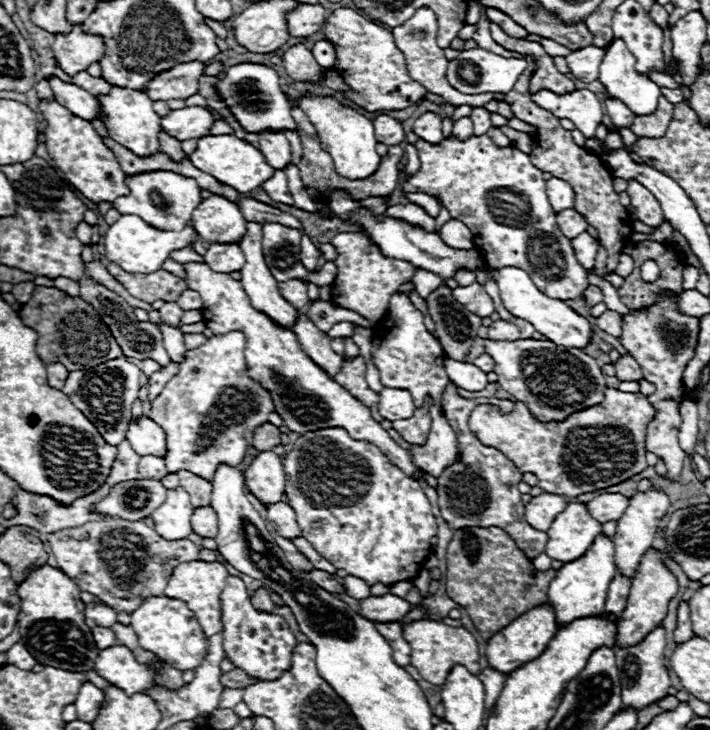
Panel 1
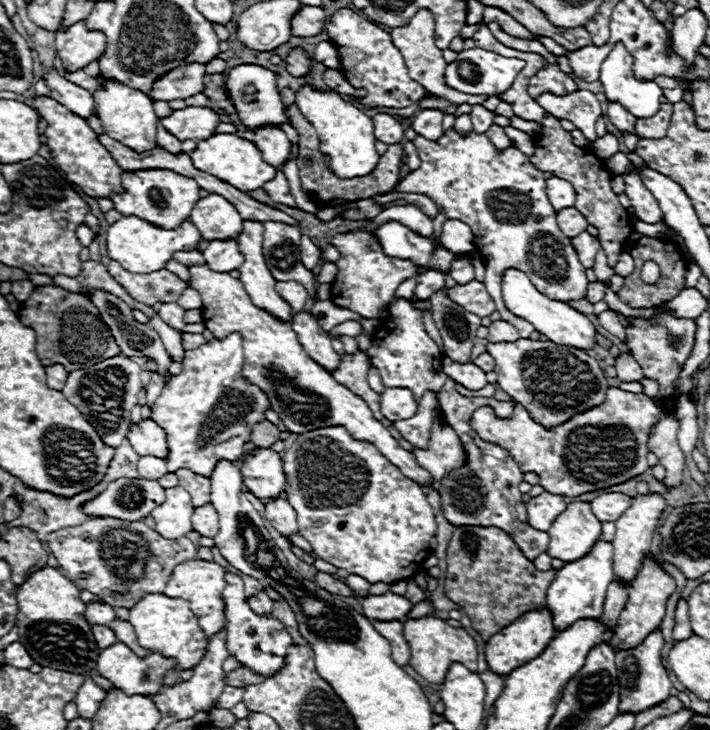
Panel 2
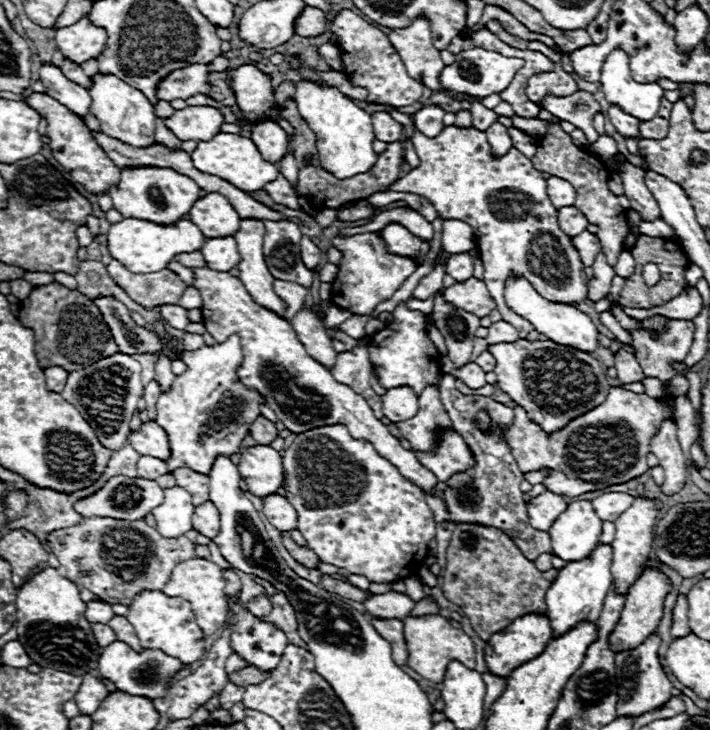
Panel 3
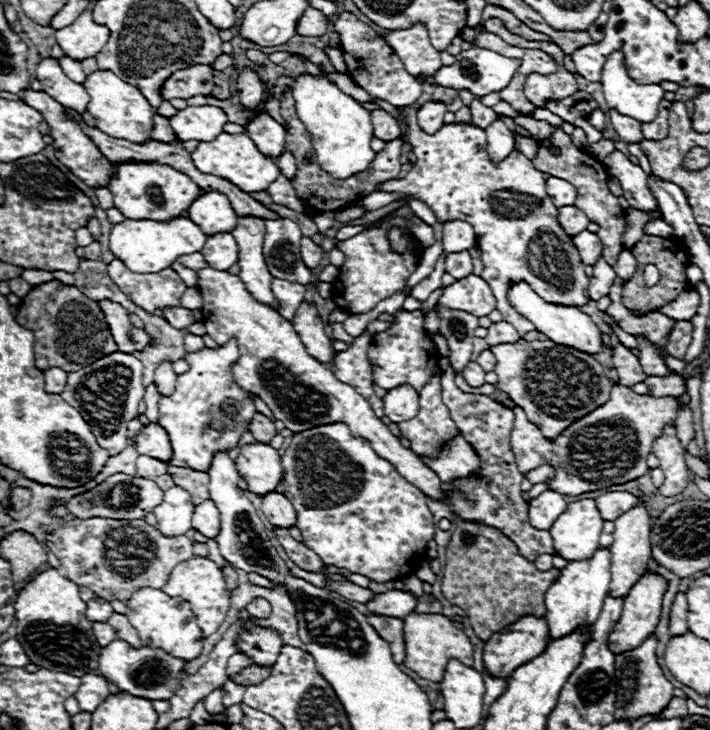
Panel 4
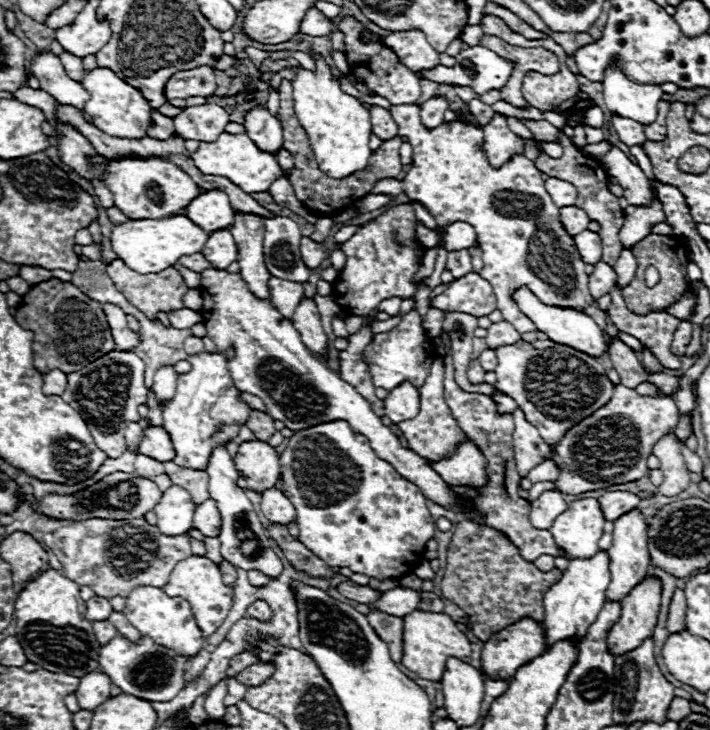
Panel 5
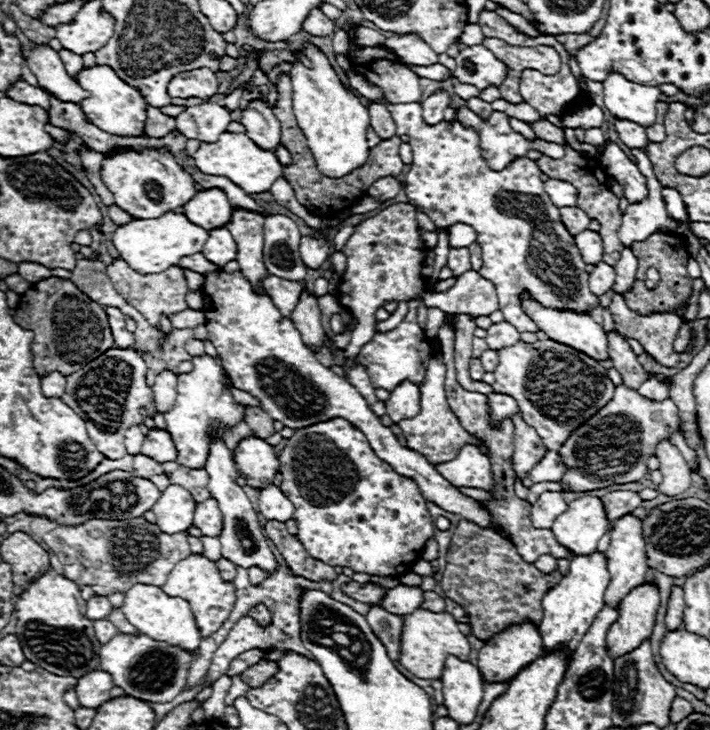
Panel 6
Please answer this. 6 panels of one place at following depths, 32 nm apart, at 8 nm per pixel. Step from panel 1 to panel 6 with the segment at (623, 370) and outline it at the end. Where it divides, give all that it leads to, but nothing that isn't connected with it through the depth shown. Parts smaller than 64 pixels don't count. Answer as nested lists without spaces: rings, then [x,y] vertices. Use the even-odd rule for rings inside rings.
[[[616,330],[608,332],[608,348],[610,348],[610,358],[614,368],[622,374],[622,380],[626,386],[638,390],[640,384],[648,378],[646,370],[638,362],[638,356],[632,352],[630,344],[618,334]]]

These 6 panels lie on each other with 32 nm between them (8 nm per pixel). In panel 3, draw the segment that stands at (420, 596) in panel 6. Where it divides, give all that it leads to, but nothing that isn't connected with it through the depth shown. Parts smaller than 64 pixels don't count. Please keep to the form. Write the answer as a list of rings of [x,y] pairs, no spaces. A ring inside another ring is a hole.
[[[390,590],[386,594],[370,596],[370,600],[364,602],[364,608],[368,616],[398,616],[398,620],[402,620],[412,612],[414,604],[416,602],[410,596]]]

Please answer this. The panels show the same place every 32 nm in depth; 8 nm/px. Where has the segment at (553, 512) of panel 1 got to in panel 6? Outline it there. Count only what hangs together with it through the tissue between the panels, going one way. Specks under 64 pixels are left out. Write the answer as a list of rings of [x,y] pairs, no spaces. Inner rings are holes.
[[[544,492],[534,504],[532,504],[532,524],[534,528],[550,528],[554,520],[566,512],[568,504],[564,502],[560,492]]]

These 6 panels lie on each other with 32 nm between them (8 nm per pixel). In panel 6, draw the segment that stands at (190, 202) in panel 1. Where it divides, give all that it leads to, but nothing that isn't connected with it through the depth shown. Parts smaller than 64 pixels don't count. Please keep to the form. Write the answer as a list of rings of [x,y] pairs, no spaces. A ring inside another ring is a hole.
[[[124,148],[106,154],[102,160],[100,176],[104,186],[114,194],[114,204],[118,204],[134,218],[158,218],[168,210],[184,206],[196,194],[192,176],[166,148]]]

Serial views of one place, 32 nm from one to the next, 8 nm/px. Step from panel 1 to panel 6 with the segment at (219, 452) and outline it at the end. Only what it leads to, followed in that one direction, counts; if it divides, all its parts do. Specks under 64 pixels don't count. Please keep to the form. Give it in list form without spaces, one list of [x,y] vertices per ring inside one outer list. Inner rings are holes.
[[[192,358],[194,370],[188,374],[178,376],[178,396],[176,404],[170,412],[164,414],[168,432],[178,448],[178,464],[186,468],[204,468],[206,458],[208,458],[208,442],[210,442],[210,432],[218,428],[224,420],[224,412],[236,412],[236,422],[244,418],[244,408],[232,400],[232,394],[228,388],[222,384],[222,360],[220,358]]]

